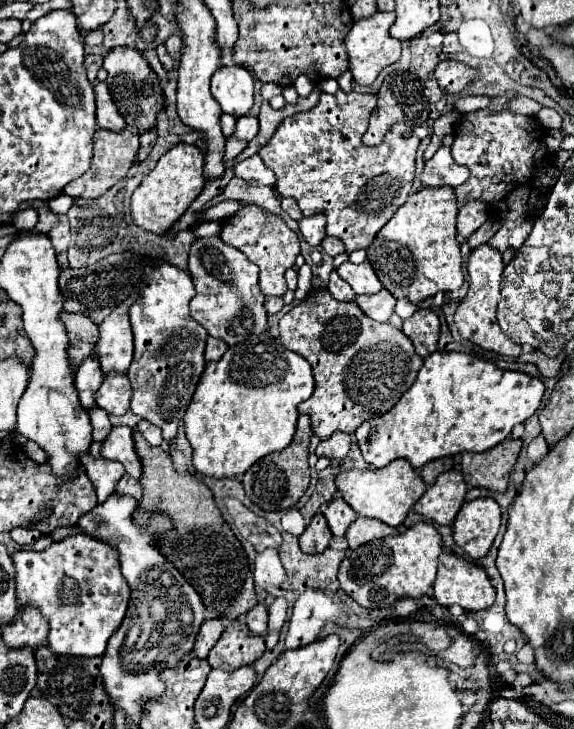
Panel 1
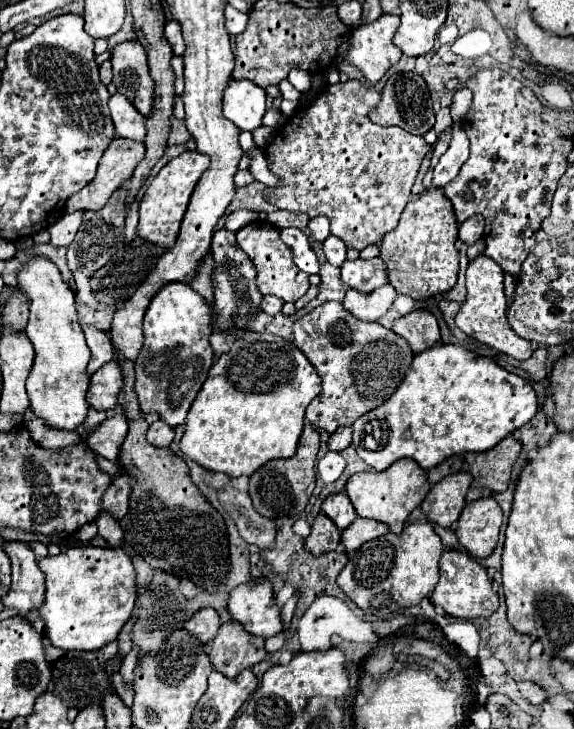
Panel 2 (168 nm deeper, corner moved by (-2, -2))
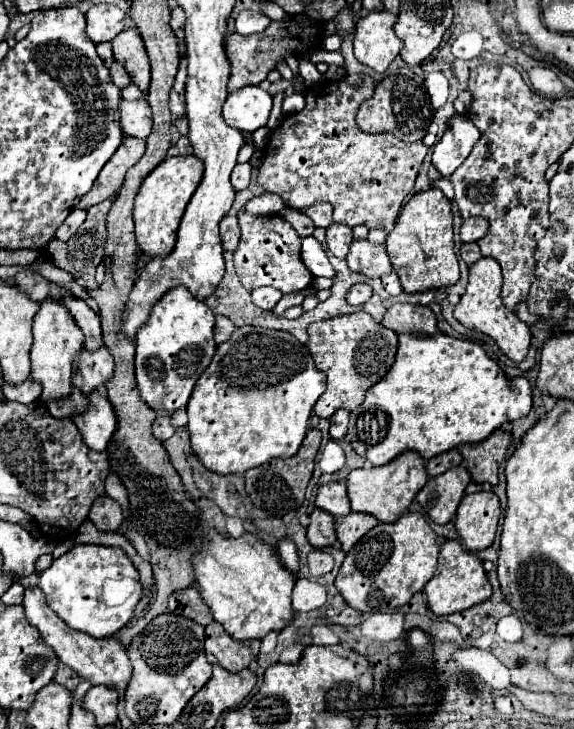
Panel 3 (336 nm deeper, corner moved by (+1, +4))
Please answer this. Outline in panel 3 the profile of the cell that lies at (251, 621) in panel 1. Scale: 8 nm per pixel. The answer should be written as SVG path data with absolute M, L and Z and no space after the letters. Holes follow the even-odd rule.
M213 531L209 543L193 561L203 601L211 607L215 621L219 621L233 639L263 639L269 631L281 631L291 623L291 589L295 577L279 565L279 555L255 535L245 533L241 539L233 539Z

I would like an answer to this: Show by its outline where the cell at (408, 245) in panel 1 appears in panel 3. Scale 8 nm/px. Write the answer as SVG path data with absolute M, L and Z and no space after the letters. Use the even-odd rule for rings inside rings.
M431 187L427 191L415 193L405 203L395 229L387 235L385 249L407 293L439 289L457 283L459 265L453 249L453 213L451 203L443 191Z

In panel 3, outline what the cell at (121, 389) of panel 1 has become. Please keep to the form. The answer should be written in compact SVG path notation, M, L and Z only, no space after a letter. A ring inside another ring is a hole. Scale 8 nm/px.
M101 347L93 353L83 351L77 359L77 375L73 377L73 385L81 389L85 395L91 395L95 389L111 381L113 369L115 363L107 347Z

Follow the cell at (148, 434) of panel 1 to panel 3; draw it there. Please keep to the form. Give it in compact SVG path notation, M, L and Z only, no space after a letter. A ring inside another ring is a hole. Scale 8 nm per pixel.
M163 415L163 417L155 419L155 423L153 423L153 435L159 441L167 441L173 433L175 433L175 427L171 425L171 417L169 415Z

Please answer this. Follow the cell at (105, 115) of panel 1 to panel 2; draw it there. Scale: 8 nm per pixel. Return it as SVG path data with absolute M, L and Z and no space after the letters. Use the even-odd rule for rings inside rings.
M116 93L110 97L110 111L112 111L112 121L116 127L118 137L126 139L138 139L144 141L146 137L146 117L138 113L138 109L130 103L128 97Z

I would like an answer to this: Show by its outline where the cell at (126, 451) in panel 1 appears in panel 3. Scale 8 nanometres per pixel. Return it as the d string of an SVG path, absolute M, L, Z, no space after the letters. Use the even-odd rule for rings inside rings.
M99 391L89 395L91 407L75 415L75 425L79 427L83 441L93 449L93 451L103 451L111 439L111 435L117 429L117 415L109 403L107 397L103 397Z

